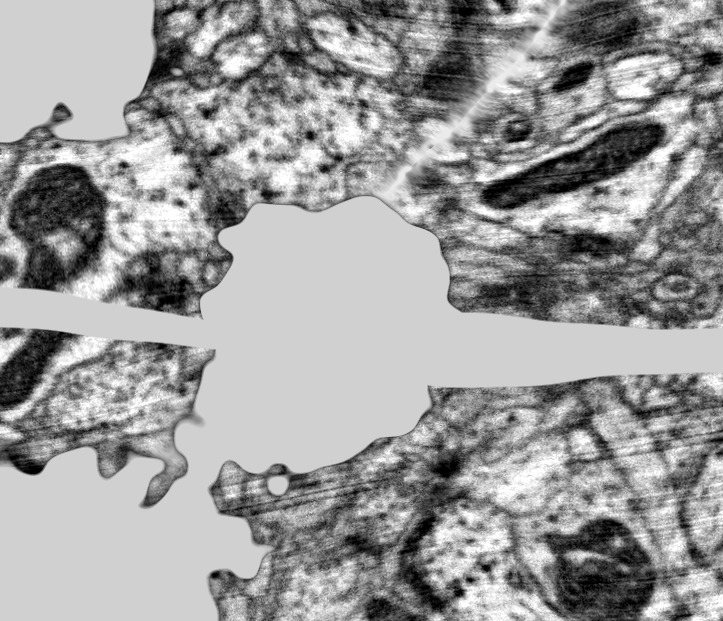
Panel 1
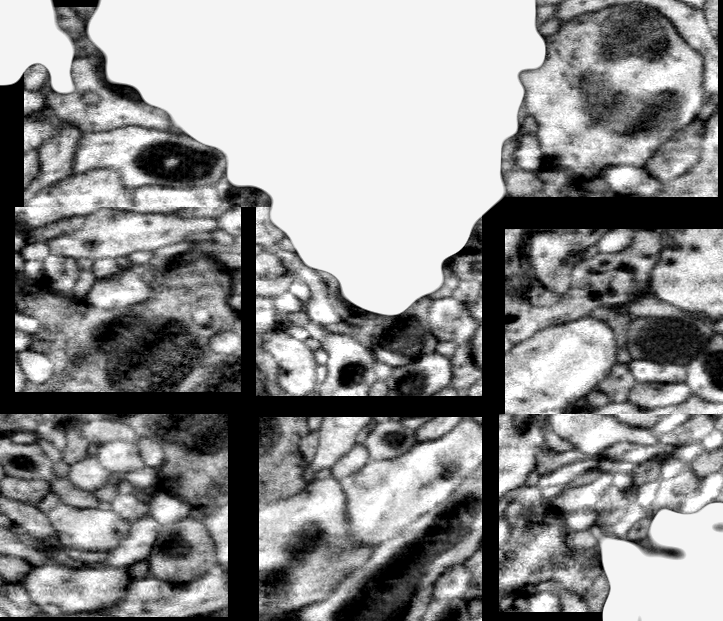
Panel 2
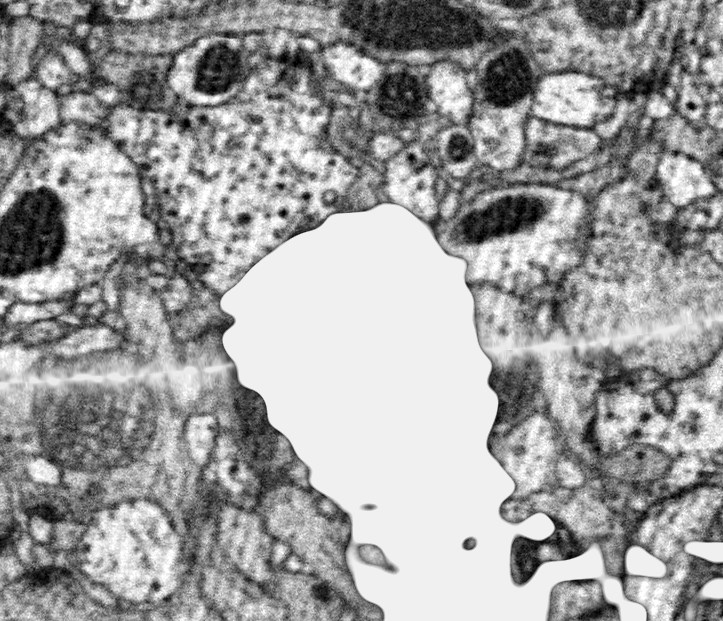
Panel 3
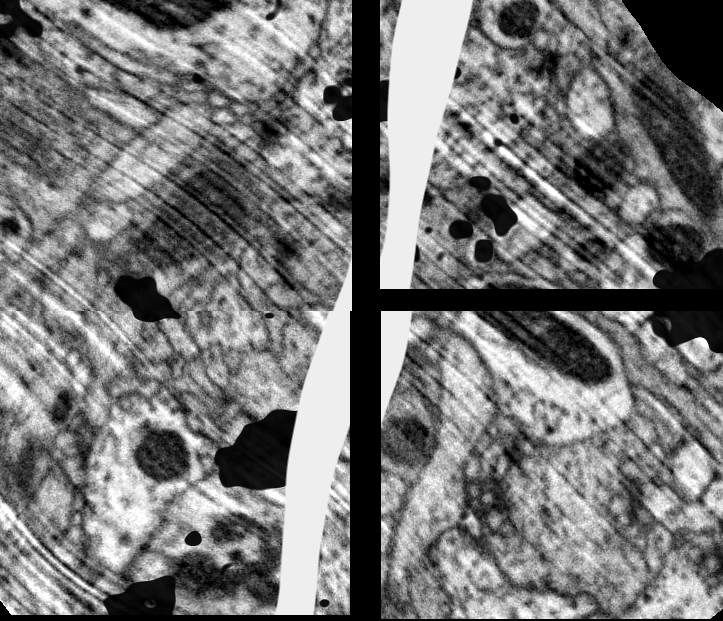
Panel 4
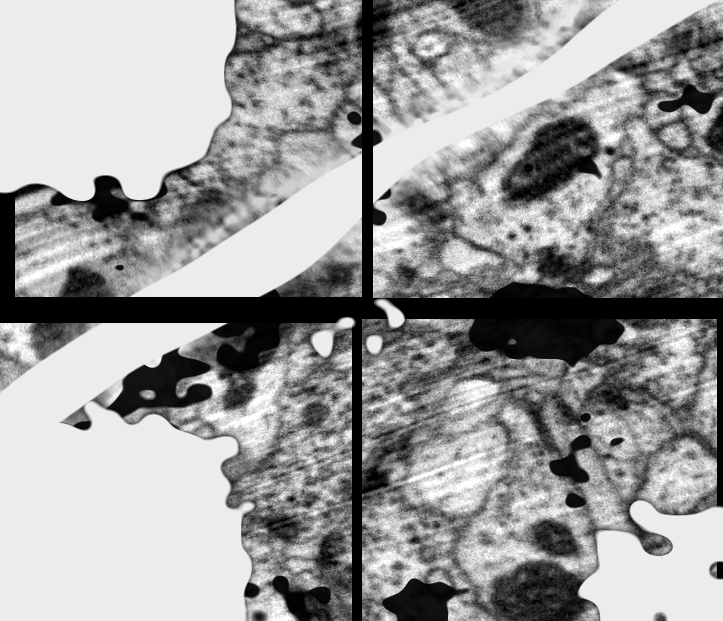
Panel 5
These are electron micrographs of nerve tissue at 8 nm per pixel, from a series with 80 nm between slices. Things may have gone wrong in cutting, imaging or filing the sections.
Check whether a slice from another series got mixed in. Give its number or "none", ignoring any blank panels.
2

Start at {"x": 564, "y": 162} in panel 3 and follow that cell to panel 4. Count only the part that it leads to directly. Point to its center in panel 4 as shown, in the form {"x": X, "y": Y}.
{"x": 656, "y": 344}

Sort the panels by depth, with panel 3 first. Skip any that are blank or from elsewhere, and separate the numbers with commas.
3, 4, 1, 5

